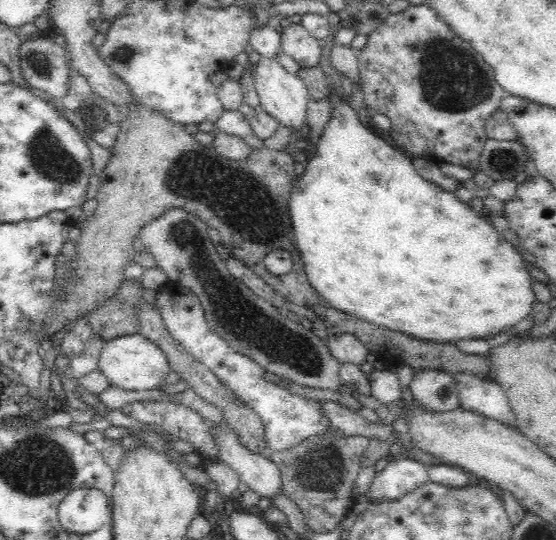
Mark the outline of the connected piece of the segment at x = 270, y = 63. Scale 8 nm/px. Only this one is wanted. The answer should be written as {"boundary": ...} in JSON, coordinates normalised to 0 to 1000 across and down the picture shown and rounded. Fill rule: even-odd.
{"boundary":[[[468,104],[468,111],[453,128],[453,141],[459,148],[459,169],[466,178],[466,200],[495,219],[502,231],[516,235],[523,243],[540,243],[550,230],[550,206],[558,185],[552,159],[545,148],[534,137],[525,139],[516,133],[496,107],[477,104]]]}

